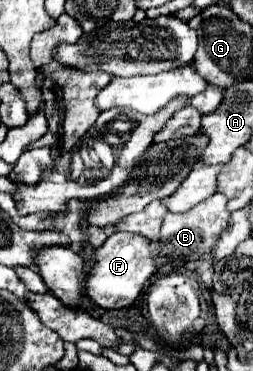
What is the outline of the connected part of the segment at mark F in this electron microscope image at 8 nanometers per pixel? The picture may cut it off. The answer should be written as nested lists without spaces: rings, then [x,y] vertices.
[[[114,233],[106,239],[106,243],[96,249],[94,267],[86,279],[86,295],[104,309],[122,309],[136,301],[142,287],[148,283],[152,275],[158,271],[158,263],[150,253],[150,241],[144,235],[136,233]]]

